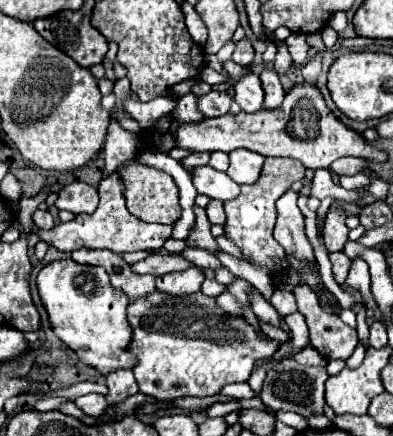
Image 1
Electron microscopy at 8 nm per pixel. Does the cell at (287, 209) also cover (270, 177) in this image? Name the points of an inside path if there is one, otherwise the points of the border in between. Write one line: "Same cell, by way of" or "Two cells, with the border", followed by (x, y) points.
Two cells, with the border (287, 254), (284, 251), (282, 245), (280, 245), (278, 241), (274, 239), (273, 230), (277, 219), (277, 200), (286, 191), (291, 190)

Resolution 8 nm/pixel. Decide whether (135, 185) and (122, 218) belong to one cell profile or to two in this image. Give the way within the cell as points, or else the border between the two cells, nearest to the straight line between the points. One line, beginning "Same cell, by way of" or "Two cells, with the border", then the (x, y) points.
Two cells, with the border (118, 170), (122, 174), (126, 207), (135, 218), (148, 223), (176, 224)

